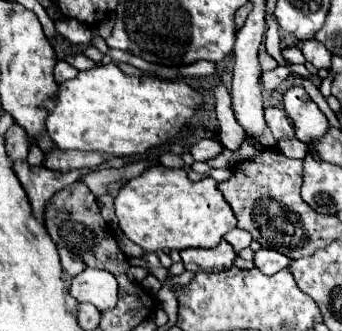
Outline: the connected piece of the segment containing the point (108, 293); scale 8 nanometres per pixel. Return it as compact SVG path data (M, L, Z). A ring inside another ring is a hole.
M84 269L72 277L70 295L76 301L92 303L98 311L106 311L118 303L118 283L110 271Z

